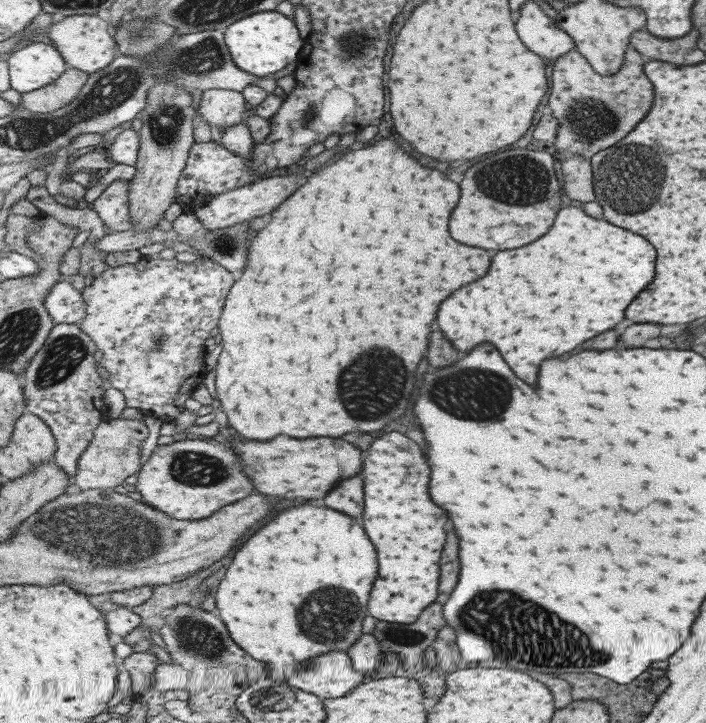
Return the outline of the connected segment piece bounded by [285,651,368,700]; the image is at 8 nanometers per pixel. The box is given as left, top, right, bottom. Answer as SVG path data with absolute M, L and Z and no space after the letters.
M332 651L311 660L303 673L287 679L285 684L325 700L347 697L367 680L366 674L354 670L347 652Z

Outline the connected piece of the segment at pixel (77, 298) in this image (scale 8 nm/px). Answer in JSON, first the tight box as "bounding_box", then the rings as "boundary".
{"bounding_box":[45,278,87,325],"boundary":[[[65,278],[58,281],[47,298],[45,306],[56,325],[78,324],[87,318],[87,302],[81,290],[76,290]]]}

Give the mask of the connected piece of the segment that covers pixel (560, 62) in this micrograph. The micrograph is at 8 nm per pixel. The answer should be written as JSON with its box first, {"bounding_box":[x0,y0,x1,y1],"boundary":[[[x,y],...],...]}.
{"bounding_box":[548,47,653,159],"boundary":[[[633,47],[626,49],[625,60],[615,74],[600,75],[587,62],[587,58],[577,50],[567,52],[565,56],[555,61],[552,72],[551,94],[548,106],[553,115],[561,121],[561,128],[555,138],[554,146],[557,151],[583,155],[588,159],[603,149],[609,149],[617,140],[621,140],[651,108],[653,104],[653,88],[643,72],[643,62],[649,60],[643,57]]]}

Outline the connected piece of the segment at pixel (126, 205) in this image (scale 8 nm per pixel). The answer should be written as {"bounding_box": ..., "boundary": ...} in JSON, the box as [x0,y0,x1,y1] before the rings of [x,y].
{"bounding_box":[92,180,133,232],"boundary":[[[117,180],[104,189],[98,199],[93,202],[92,208],[105,221],[105,226],[115,232],[133,229],[129,189],[129,181]]]}

